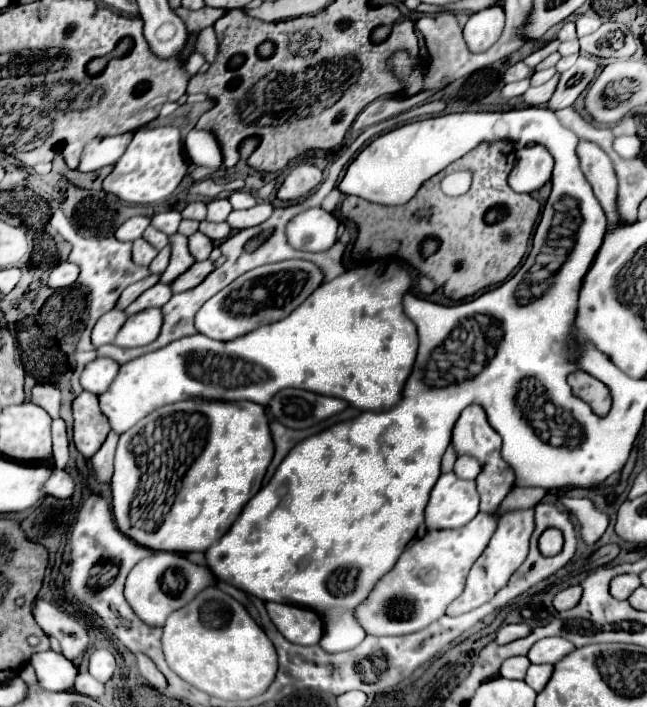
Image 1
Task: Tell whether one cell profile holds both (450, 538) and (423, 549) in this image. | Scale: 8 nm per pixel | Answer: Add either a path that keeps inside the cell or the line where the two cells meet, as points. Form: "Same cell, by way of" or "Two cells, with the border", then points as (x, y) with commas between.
Same cell, by way of (436, 548)

